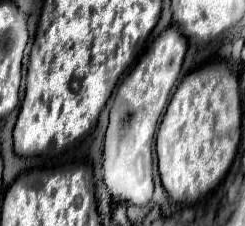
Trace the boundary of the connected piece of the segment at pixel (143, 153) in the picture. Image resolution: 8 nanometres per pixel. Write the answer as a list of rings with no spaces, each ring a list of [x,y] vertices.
[[[169,26],[155,38],[151,48],[141,56],[137,66],[117,90],[103,144],[103,184],[111,200],[117,204],[125,202],[133,206],[147,206],[153,196],[153,136],[159,120],[163,118],[171,90],[179,78],[185,52],[187,38],[175,26]]]

